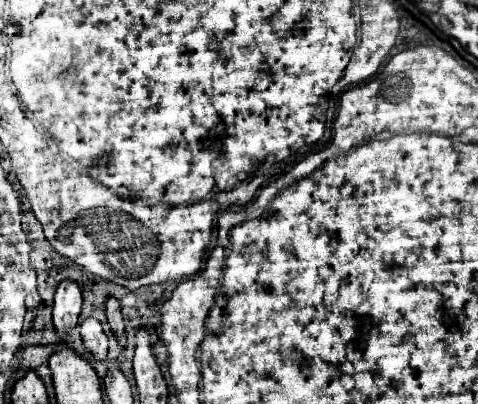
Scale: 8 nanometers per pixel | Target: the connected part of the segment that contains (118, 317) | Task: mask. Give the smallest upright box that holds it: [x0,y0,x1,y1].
[106,296,126,346]

